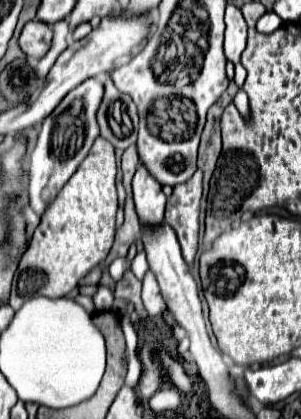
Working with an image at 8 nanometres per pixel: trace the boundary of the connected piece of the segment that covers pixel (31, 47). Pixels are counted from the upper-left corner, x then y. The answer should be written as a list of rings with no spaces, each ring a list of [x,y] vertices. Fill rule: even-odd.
[[[33,19],[23,27],[19,35],[19,47],[27,57],[41,59],[51,47],[51,39],[53,39],[51,27],[43,21]]]

